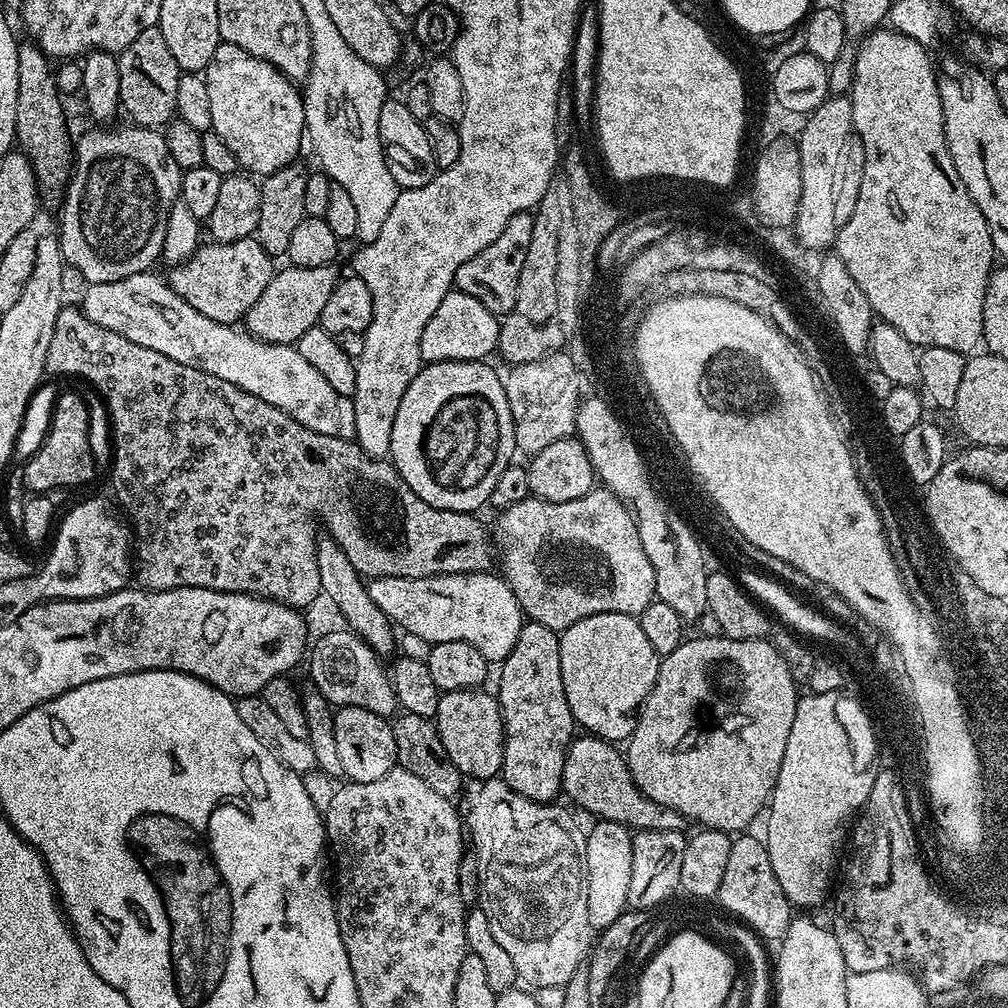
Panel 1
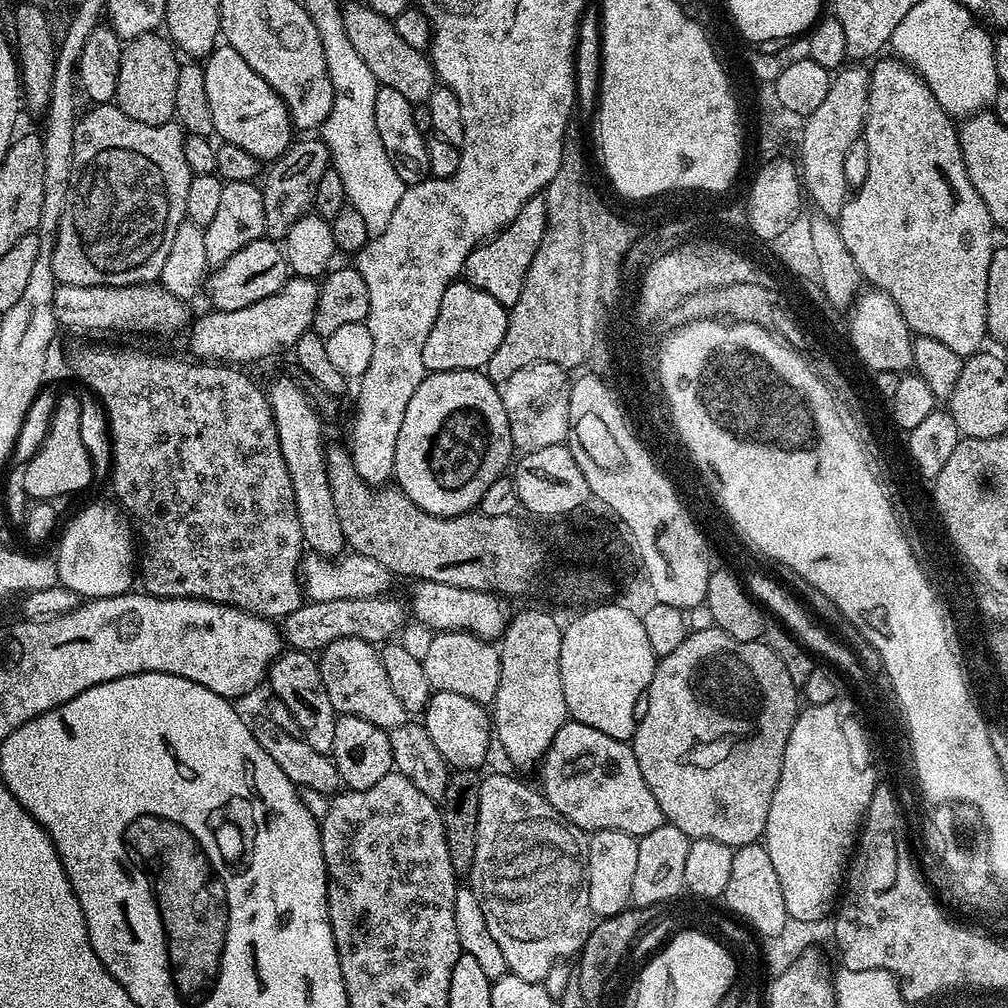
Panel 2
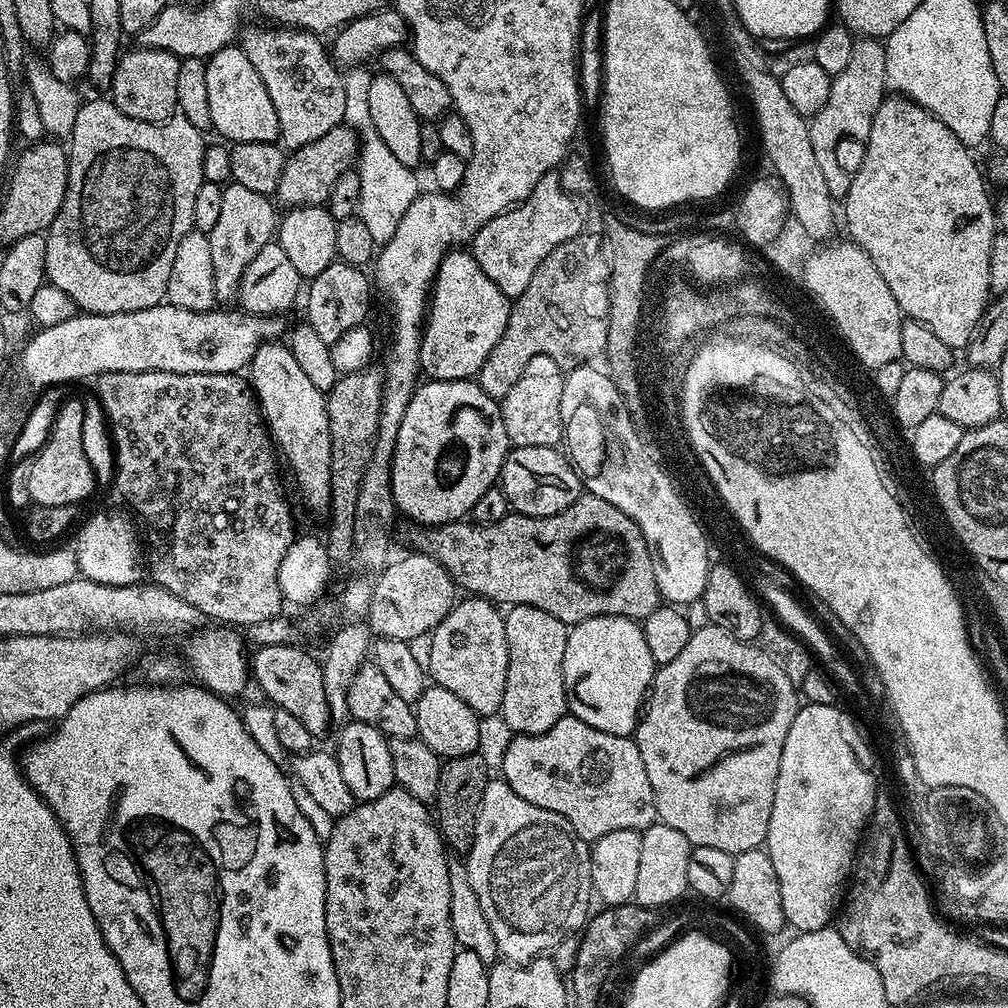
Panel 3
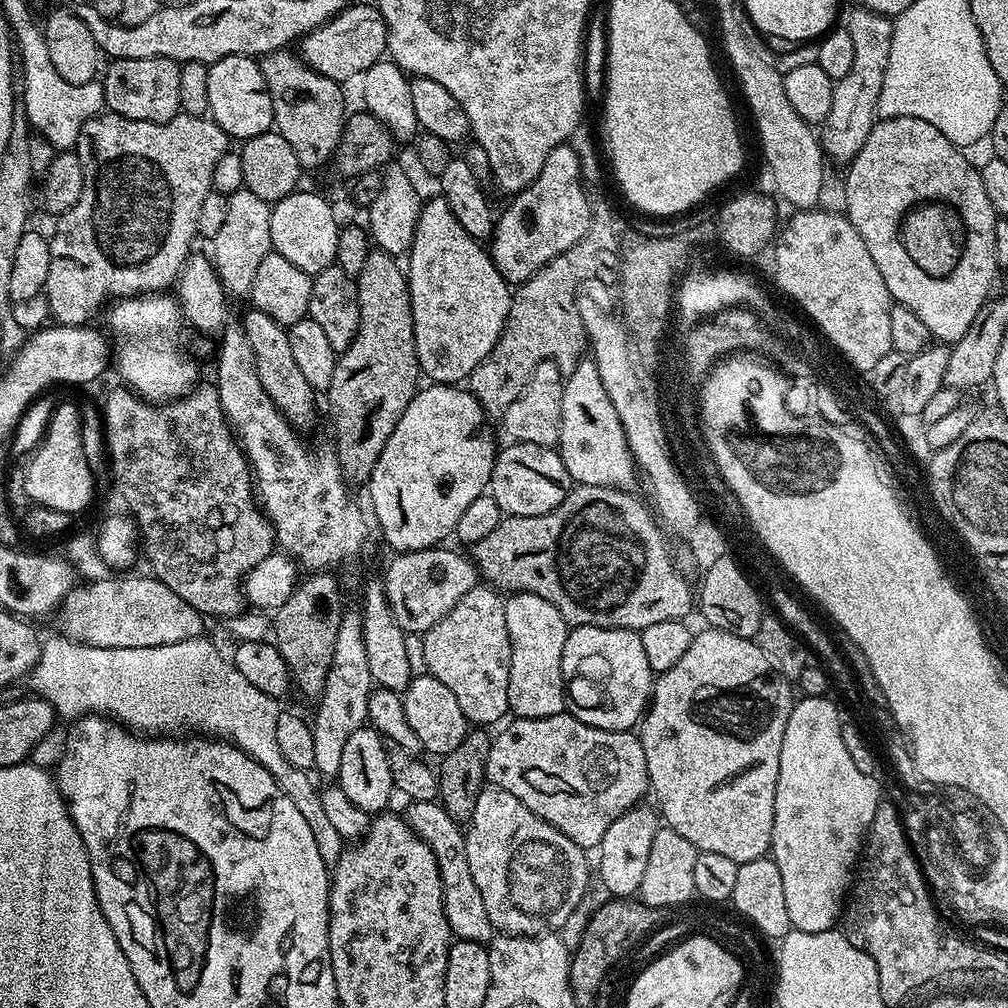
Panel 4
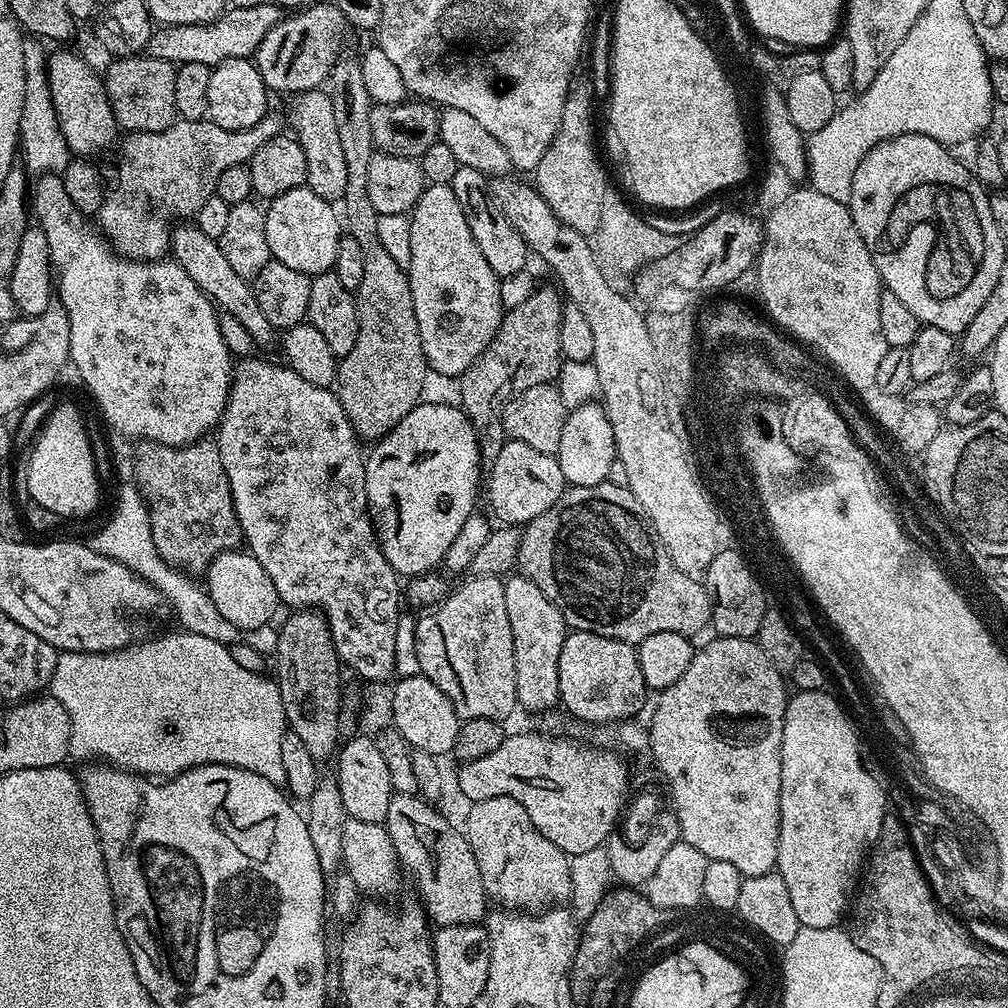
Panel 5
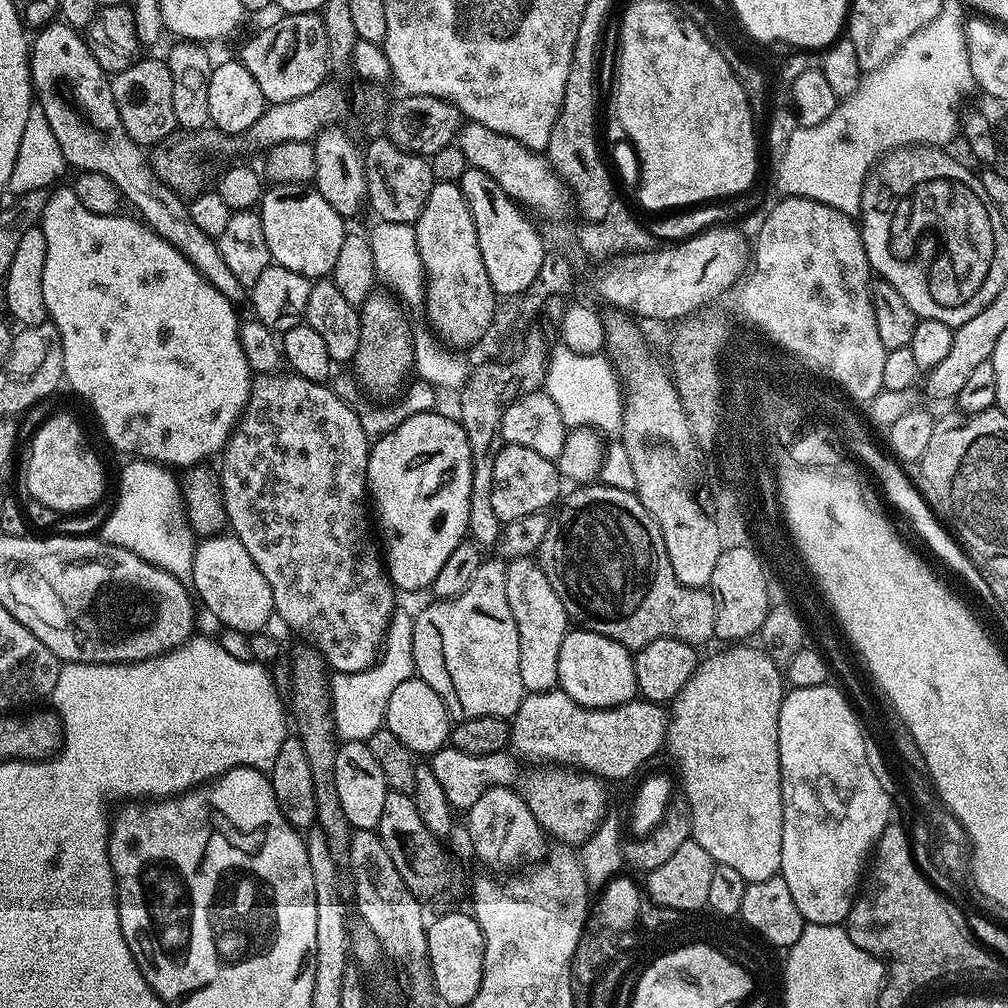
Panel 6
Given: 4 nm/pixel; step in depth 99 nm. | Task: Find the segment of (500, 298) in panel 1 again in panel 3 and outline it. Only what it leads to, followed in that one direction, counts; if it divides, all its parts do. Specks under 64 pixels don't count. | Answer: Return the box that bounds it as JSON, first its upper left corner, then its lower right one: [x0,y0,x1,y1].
[470,170,581,297]

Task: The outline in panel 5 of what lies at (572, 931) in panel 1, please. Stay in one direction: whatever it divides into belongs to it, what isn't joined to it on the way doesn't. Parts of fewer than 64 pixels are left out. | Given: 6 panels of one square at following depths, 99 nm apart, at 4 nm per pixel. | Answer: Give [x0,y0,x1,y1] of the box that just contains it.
[466,798,572,910]

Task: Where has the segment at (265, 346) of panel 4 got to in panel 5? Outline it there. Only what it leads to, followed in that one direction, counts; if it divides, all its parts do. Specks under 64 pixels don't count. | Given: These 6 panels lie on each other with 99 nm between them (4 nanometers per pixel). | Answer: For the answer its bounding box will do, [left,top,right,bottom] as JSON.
[170,222,274,345]

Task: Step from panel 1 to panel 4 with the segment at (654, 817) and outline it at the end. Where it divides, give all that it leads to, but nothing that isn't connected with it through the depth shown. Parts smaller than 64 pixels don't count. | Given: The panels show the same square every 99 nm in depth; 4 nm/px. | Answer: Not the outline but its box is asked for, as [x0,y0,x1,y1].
[484,714,649,850]

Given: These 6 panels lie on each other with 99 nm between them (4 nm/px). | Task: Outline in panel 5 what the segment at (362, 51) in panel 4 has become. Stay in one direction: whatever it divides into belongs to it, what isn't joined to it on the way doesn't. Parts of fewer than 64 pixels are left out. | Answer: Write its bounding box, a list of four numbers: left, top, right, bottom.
[254,2,346,93]

